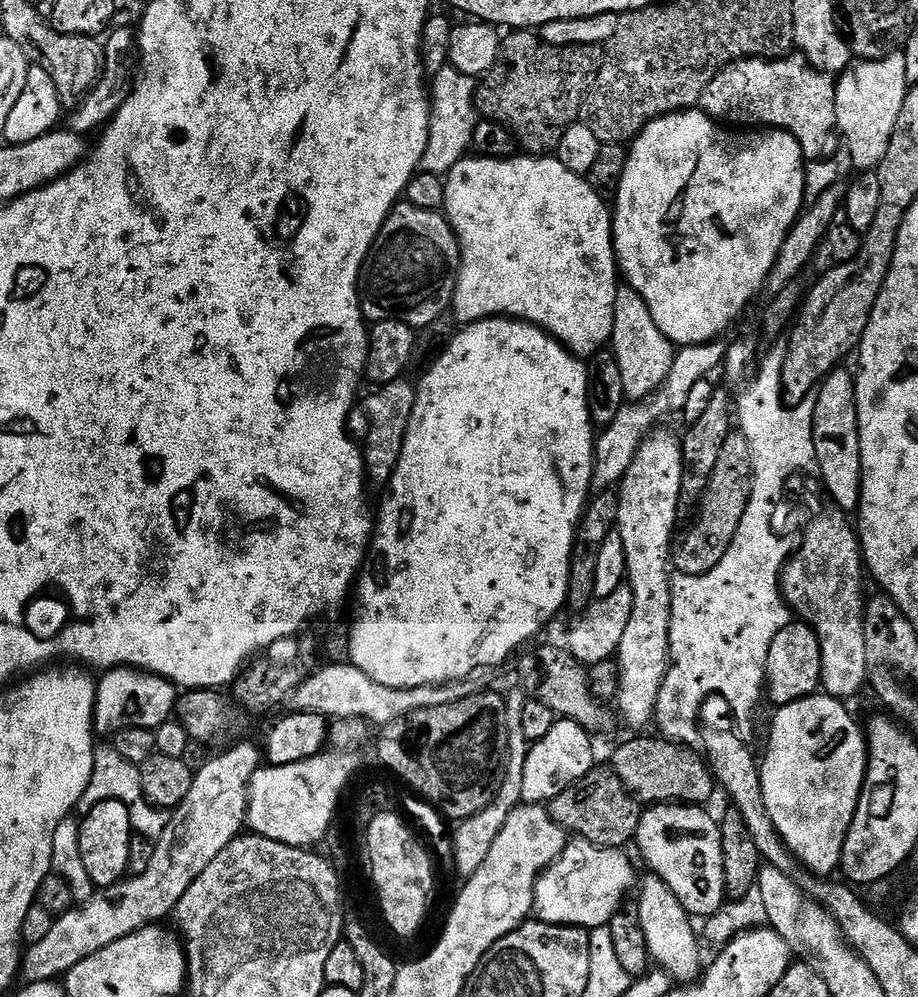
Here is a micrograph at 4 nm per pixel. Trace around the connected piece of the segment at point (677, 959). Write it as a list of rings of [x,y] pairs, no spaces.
[[[651,874],[645,877],[645,880],[643,877],[638,884],[638,893],[640,892],[638,907],[642,934],[646,934],[649,957],[661,969],[668,972],[673,981],[695,981],[701,975],[702,963],[700,964],[701,941],[698,939],[697,929],[696,932],[692,929],[693,917],[682,906],[682,902],[678,902],[678,898],[670,890],[670,886],[666,886],[666,882]]]

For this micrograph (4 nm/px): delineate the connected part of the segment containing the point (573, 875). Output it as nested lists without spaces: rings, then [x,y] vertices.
[[[569,839],[564,853],[536,879],[536,888],[532,891],[532,911],[535,919],[541,920],[544,924],[569,924],[572,928],[585,930],[607,926],[617,910],[627,901],[624,899],[627,898],[628,891],[631,888],[633,891],[638,884],[638,875],[636,876],[631,862],[628,861],[628,854],[619,848],[600,848],[589,840]]]

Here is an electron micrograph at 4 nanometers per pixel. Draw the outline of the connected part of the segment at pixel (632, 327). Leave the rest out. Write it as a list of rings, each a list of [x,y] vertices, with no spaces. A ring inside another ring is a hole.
[[[620,286],[617,287],[614,298],[614,330],[610,341],[610,351],[616,357],[618,370],[622,370],[625,397],[635,402],[653,396],[664,385],[666,376],[670,374],[670,366],[674,366],[678,348],[670,338],[666,338],[666,334],[662,334],[662,330],[658,330],[658,322],[654,322],[654,317],[650,315],[650,306],[646,306],[644,299],[632,288]]]

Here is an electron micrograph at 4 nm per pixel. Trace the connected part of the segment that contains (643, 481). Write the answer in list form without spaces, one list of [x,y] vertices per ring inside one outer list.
[[[664,431],[653,432],[644,441],[634,462],[630,462],[630,470],[626,470],[624,479],[618,485],[620,501],[615,531],[619,532],[622,546],[626,550],[626,587],[634,594],[634,610],[630,614],[630,623],[626,625],[626,634],[622,634],[620,643],[620,688],[614,704],[618,709],[619,719],[623,723],[625,720],[632,728],[644,728],[653,723],[658,694],[662,690],[662,682],[670,663],[670,553],[677,535],[676,515],[682,511],[680,491],[684,459],[680,440]]]

